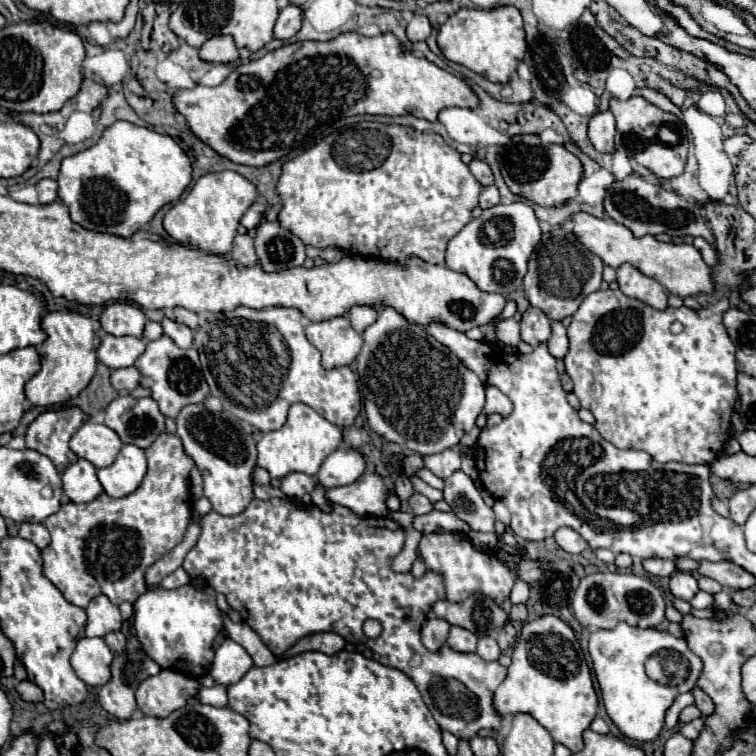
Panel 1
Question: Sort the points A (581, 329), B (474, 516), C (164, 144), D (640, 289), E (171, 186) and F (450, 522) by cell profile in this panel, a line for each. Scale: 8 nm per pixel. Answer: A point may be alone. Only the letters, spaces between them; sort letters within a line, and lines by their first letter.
A
B
C E
D
F

